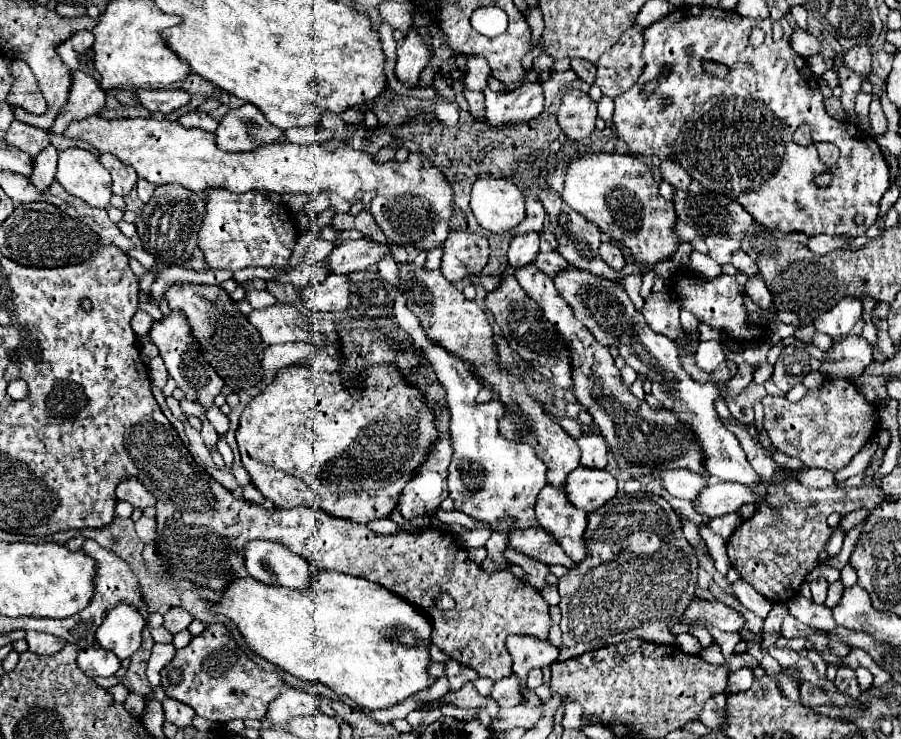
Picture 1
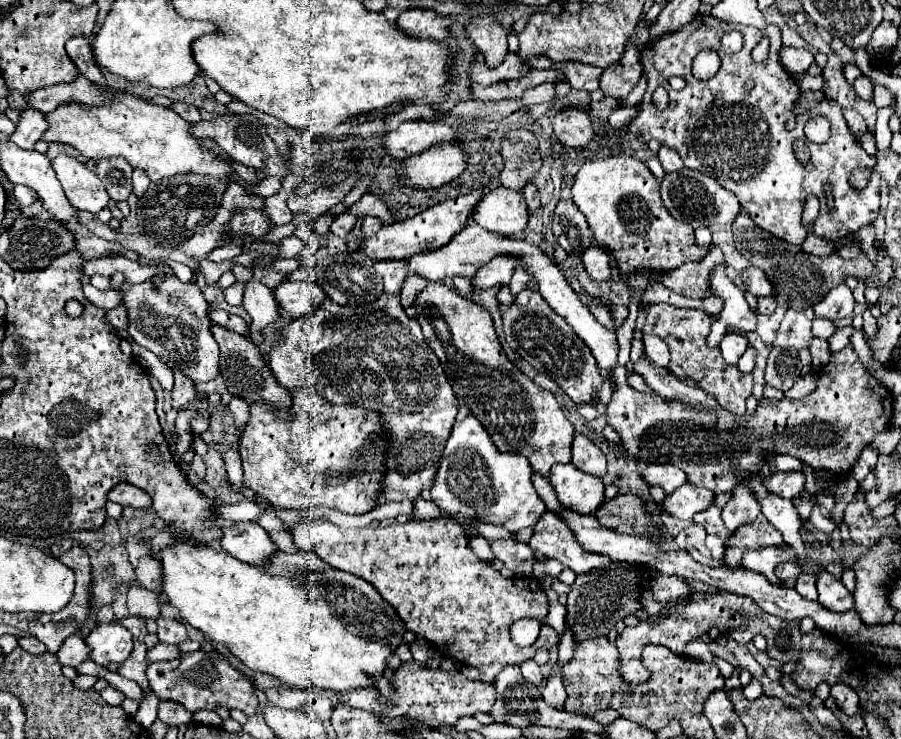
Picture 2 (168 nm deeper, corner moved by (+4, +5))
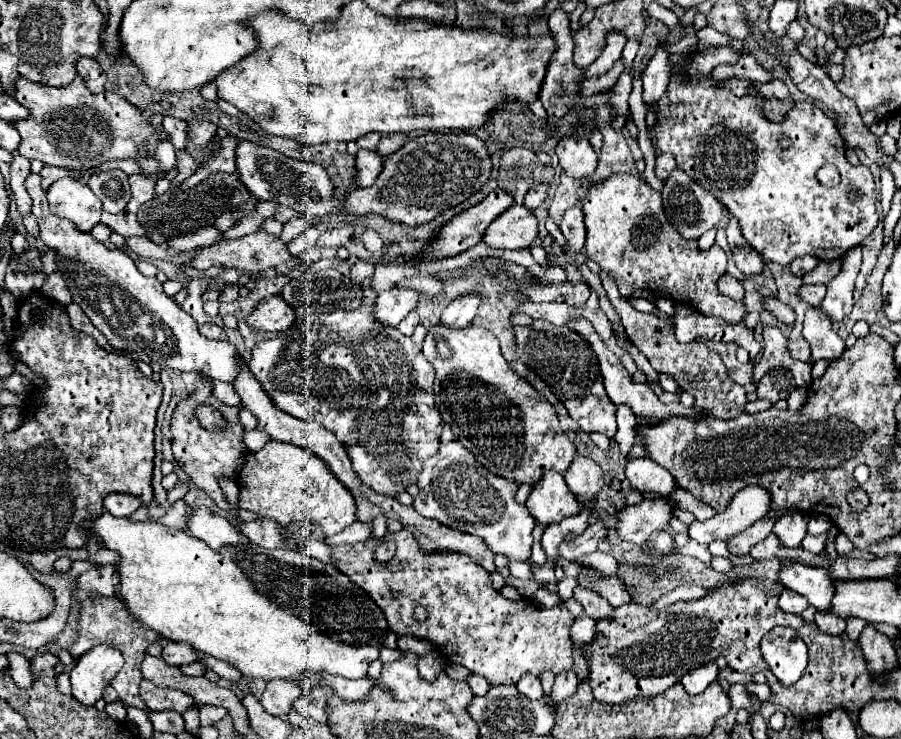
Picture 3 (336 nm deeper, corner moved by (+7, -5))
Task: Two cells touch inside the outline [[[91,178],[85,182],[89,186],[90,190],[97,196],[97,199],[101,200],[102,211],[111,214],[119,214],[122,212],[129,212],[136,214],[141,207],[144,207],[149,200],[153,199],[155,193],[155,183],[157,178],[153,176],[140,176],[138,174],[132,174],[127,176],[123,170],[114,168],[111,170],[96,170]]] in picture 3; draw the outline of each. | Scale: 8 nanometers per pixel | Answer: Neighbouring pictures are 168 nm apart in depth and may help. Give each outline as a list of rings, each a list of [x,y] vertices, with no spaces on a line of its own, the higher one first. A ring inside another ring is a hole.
[[[96,170],[85,182],[90,190],[101,200],[102,211],[119,214],[126,211],[131,201],[131,189],[128,176],[123,170]]]
[[[132,174],[128,176],[131,189],[131,201],[128,202],[126,212],[136,214],[149,200],[153,199],[157,178],[153,176],[140,176]]]

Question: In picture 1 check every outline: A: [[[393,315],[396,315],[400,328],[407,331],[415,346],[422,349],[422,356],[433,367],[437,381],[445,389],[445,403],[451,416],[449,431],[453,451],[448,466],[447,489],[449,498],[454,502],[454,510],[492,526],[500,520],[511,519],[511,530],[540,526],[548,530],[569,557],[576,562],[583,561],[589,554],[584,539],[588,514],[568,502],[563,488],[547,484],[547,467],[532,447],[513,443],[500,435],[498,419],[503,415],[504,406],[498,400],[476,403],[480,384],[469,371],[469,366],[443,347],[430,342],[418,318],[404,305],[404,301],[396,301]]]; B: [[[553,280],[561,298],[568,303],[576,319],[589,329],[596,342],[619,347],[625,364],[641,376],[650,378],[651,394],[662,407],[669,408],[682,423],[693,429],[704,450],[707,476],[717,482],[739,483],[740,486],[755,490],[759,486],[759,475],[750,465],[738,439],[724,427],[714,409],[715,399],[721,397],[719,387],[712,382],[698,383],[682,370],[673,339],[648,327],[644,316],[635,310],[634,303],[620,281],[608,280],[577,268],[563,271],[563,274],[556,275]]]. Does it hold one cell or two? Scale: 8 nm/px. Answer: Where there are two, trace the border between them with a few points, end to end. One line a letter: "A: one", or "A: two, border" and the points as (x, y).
A: two, border (546, 483), (539, 491), (535, 500), (534, 513), (539, 525)
B: one

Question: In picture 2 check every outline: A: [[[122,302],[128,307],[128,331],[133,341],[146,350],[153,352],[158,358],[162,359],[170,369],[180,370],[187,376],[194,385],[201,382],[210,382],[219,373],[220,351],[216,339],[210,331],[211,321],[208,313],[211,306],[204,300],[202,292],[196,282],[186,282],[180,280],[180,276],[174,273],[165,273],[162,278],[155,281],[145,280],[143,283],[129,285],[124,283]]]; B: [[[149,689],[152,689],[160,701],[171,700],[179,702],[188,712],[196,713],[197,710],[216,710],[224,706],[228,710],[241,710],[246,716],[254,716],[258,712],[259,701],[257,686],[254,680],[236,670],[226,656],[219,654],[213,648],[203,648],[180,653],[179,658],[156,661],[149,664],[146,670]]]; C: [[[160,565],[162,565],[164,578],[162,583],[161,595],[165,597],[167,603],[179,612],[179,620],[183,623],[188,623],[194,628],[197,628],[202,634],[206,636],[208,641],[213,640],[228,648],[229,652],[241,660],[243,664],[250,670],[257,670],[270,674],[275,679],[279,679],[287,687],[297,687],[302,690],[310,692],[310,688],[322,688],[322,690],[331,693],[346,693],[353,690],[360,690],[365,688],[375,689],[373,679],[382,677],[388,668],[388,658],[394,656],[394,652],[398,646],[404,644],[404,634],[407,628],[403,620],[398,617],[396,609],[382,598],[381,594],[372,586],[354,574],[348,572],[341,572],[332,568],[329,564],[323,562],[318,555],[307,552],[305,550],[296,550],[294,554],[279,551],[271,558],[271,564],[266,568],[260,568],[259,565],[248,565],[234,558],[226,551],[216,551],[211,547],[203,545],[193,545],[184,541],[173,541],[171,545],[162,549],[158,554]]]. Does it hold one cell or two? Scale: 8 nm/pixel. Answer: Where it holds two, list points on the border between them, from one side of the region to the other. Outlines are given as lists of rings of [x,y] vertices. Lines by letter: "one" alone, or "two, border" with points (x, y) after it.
A: one
B: one
C: one

